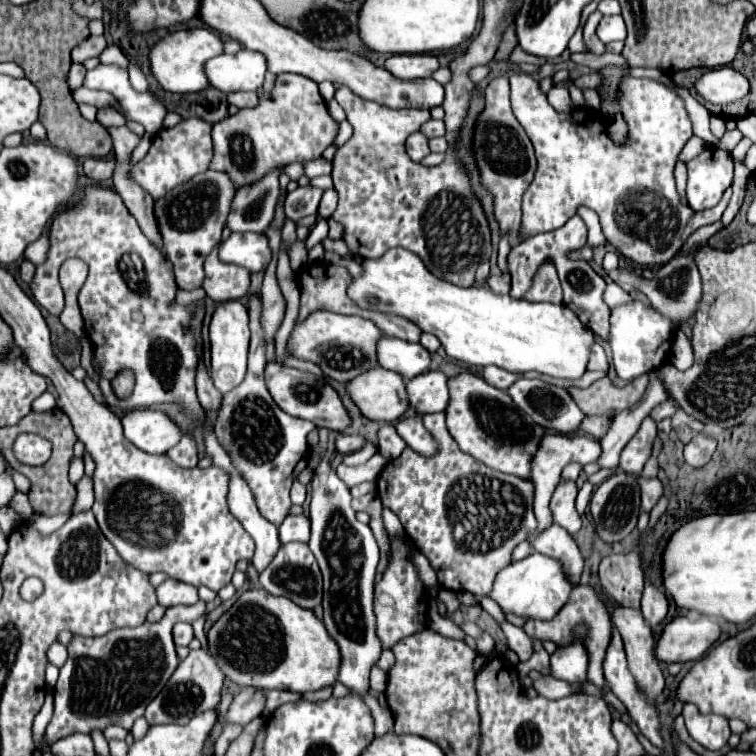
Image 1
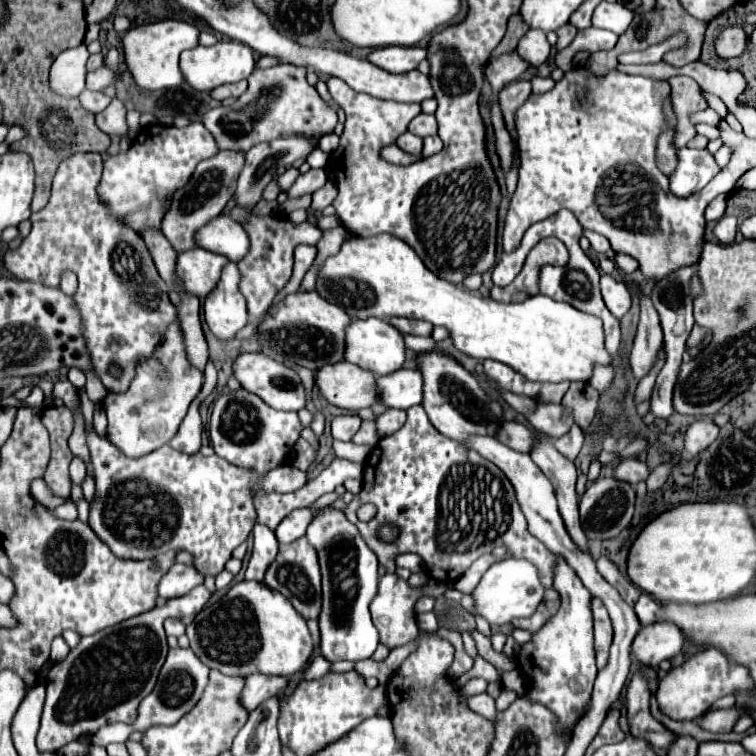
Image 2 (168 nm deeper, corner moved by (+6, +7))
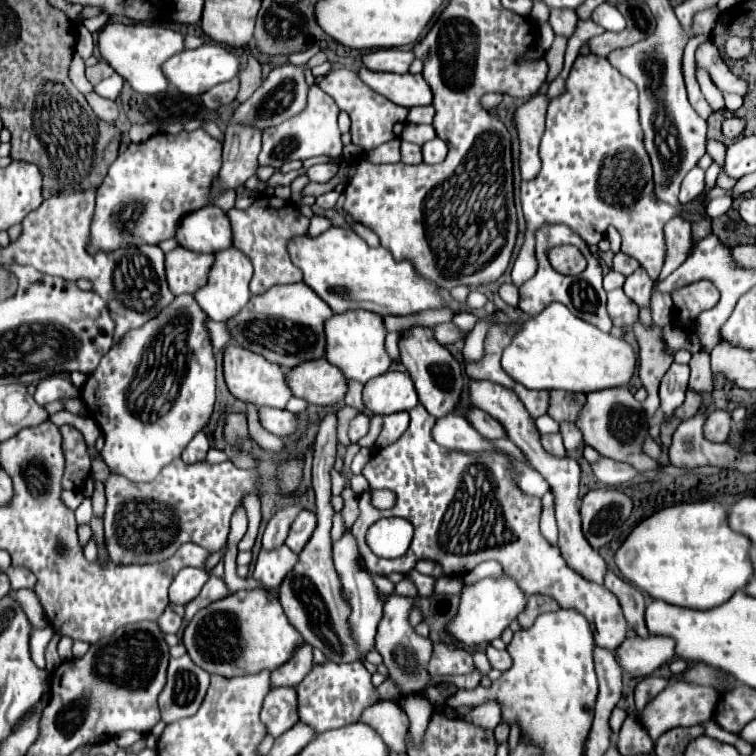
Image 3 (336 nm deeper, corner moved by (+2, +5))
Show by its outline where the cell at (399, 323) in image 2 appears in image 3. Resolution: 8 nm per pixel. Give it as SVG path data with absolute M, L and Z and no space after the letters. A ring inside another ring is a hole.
M439 323L433 327L433 335L435 339L441 343L441 345L447 345L447 343L455 343L459 339L463 339L465 335L457 335L457 331L453 331L453 323Z

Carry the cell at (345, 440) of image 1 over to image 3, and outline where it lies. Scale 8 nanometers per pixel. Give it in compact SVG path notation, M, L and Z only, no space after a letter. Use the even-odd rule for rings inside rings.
M359 413L351 423L349 423L349 439L357 443L365 433L369 431L369 417L365 413Z

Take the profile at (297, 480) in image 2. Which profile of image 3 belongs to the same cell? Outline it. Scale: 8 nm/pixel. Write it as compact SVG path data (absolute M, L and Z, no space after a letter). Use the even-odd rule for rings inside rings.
M175 459L161 473L149 483L133 483L123 475L111 473L105 481L105 495L107 507L103 515L105 525L105 547L109 557L117 565L131 565L131 563L157 563L169 559L181 543L197 543L205 547L209 553L221 551L227 545L227 535L231 529L231 515L243 507L243 499L249 493L259 495L259 471L257 469L237 469L233 463L225 461L219 465L211 465L207 461L199 461L193 465L183 463L183 459Z

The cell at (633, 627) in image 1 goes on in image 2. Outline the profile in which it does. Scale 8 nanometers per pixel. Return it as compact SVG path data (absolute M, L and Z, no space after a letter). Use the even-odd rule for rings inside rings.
M635 673L627 687L627 721L633 737L645 739L655 749L667 749L675 735L649 713L649 689L641 673Z

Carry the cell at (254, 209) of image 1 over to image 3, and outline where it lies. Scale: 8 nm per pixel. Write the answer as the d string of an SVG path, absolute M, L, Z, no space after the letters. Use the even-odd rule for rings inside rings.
M317 85L309 89L309 103L305 111L285 123L281 127L271 127L263 133L263 149L259 153L259 165L269 165L273 169L279 169L287 159L299 159L305 161L309 157L331 157L331 159L343 159L343 145L339 139L339 127L337 127L337 115L339 107L337 103L321 91Z

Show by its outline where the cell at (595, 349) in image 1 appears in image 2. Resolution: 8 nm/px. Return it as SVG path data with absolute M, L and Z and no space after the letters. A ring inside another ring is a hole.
M597 367L593 377L591 377L593 389L597 389L599 393L605 393L611 383L613 383L613 369L609 369L609 367Z

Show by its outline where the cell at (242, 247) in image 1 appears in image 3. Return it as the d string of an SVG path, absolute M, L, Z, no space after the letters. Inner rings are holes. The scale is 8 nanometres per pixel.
M207 205L185 215L175 239L189 251L217 253L233 245L233 231L227 213L217 205Z

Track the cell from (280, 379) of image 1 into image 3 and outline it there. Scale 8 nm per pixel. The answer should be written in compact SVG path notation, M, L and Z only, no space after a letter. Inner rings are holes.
M227 345L223 357L223 369L225 369L225 383L229 391L245 403L253 403L255 407L267 405L275 409L285 409L289 399L293 397L287 385L287 371L281 369L279 365L273 365L263 355L257 355L241 345Z

